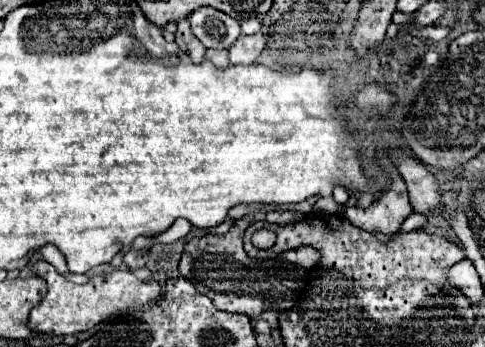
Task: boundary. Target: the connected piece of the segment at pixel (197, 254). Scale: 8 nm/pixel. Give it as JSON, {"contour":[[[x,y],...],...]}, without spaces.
{"contour":[[[240,218],[226,234],[192,238],[182,252],[180,276],[194,280],[194,288],[200,294],[206,294],[218,310],[258,318],[268,308],[276,312],[292,308],[306,286],[306,278],[314,268],[314,262],[320,260],[318,252],[314,248],[296,248],[278,254],[274,260],[252,260],[242,248],[242,234],[248,226],[250,224],[244,226],[244,218]]]}

